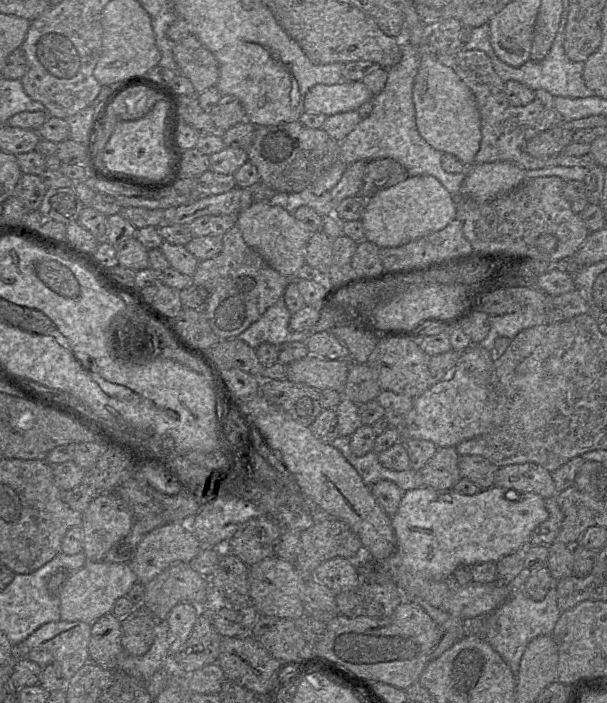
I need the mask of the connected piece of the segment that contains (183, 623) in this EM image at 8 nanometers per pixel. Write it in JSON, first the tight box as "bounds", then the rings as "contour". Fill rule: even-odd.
{"bounds":[166,603,201,655],"contour":[[[179,603],[170,611],[166,621],[169,628],[169,654],[176,655],[188,640],[201,612],[193,603]]]}

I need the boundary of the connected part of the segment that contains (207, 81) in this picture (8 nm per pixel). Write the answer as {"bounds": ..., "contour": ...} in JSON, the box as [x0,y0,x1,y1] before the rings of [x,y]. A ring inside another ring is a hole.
{"bounds":[173,34,219,94],"contour":[[[193,34],[174,43],[173,54],[178,71],[186,76],[197,94],[216,86],[219,63],[214,54]]]}

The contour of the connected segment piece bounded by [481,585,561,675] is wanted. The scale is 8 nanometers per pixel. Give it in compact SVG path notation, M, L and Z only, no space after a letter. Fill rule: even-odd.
M513 585L512 594L506 602L504 602L500 607L498 607L497 609L495 609L494 611L492 611L490 613L488 613L487 615L481 615L481 616L486 616L486 641L492 646L492 648L497 653L500 654L500 656L503 658L503 660L510 667L511 671L516 675L518 672L518 669L519 669L521 658L522 658L523 653L524 653L527 645L529 644L529 642L532 639L534 639L535 637L540 636L540 635L552 635L553 629L561 616L561 611L559 610L558 604L557 604L557 592L556 592L555 586L553 586L549 590L548 594L546 595L546 597L543 600L534 601L523 591L523 589L521 587L517 587L516 585Z

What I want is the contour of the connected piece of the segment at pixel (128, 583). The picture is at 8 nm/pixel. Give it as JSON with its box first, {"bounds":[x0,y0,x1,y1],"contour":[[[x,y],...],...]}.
{"bounds":[60,561,137,623],"contour":[[[105,561],[88,562],[76,572],[70,572],[60,590],[60,618],[66,622],[95,623],[105,614],[112,613],[115,602],[127,596],[137,576],[130,564],[108,563]]]}

